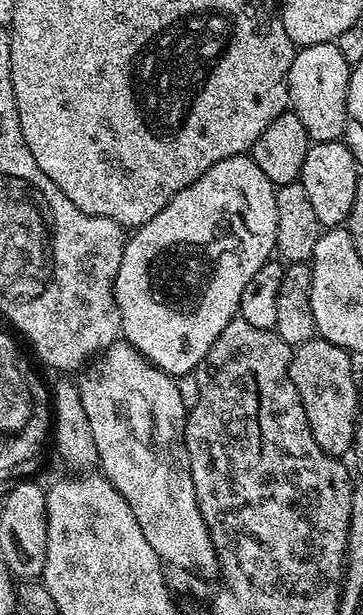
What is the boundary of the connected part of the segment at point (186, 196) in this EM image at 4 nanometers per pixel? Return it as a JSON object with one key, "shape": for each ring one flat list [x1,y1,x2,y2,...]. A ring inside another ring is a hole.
{"shape":[[245,154,226,158,222,162,210,166,210,170,206,170,206,174,202,174,202,178,198,178,186,190,179,192,161,212,154,214,154,218,150,218,150,222,135,229,127,237,122,262,118,266,118,274,114,282,114,294,120,311,120,331,127,343,137,348,147,358,149,364,153,364,155,368,160,368,167,376,179,378,188,373,195,373,199,369,210,350,210,346,214,344,214,338,218,338,218,334,222,334,222,330,226,330,229,322,237,319,242,290,246,290,246,282,250,282,250,278,254,278,258,266,273,259,276,252,276,235,278,234,276,190,277,185,272,184,270,178,266,178,266,174,262,174,262,170,258,170,251,155]]}

